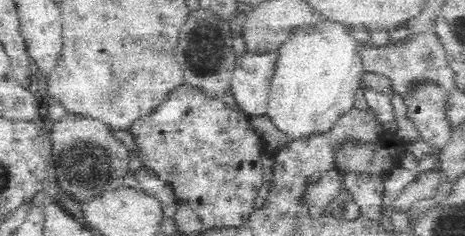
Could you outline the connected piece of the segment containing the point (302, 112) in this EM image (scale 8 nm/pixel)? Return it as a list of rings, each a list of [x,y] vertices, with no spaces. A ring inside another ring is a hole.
[[[332,21],[320,24],[318,30],[298,32],[278,49],[277,70],[270,82],[267,100],[267,113],[280,130],[288,133],[293,140],[330,130],[333,124],[346,112],[354,102],[354,90],[360,86],[360,76],[364,71],[355,53],[358,46],[353,37],[347,34],[346,27]]]

